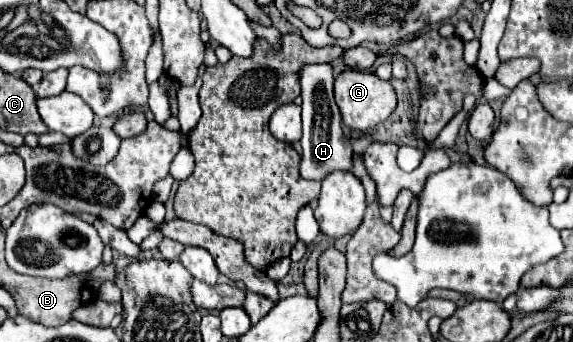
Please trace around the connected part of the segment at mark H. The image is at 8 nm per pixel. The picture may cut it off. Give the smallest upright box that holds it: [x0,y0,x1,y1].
[299,64,353,180]

